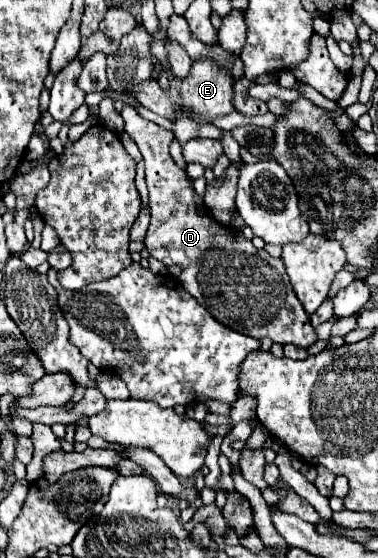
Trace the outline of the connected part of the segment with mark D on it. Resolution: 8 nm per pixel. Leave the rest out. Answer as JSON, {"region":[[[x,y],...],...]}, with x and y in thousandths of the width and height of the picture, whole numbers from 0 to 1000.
{"region":[[[331,190],[320,201],[331,237],[368,262],[384,290],[384,319],[399,358],[399,401],[384,423],[384,444],[437,477],[474,477],[479,513],[548,552],[585,581],[659,599],[664,606],[717,606],[738,616],[817,624],[839,599],[817,581],[817,563],[791,545],[754,473],[743,462],[680,448],[632,412],[579,401],[548,376],[526,376],[511,358],[511,330],[447,276],[458,240],[373,211],[357,194]]]}

